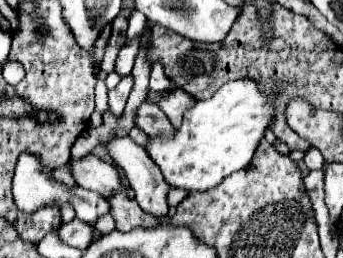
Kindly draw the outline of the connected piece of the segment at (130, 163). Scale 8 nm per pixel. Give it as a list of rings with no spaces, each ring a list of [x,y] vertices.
[[[113,137],[109,141],[103,141],[101,145],[107,149],[113,163],[119,165],[127,173],[129,185],[135,191],[135,200],[140,207],[157,217],[157,219],[167,217],[167,191],[169,191],[169,185],[161,177],[161,171],[157,169],[157,165],[153,165],[149,155],[145,153],[145,149],[141,145],[137,145],[131,137]]]

